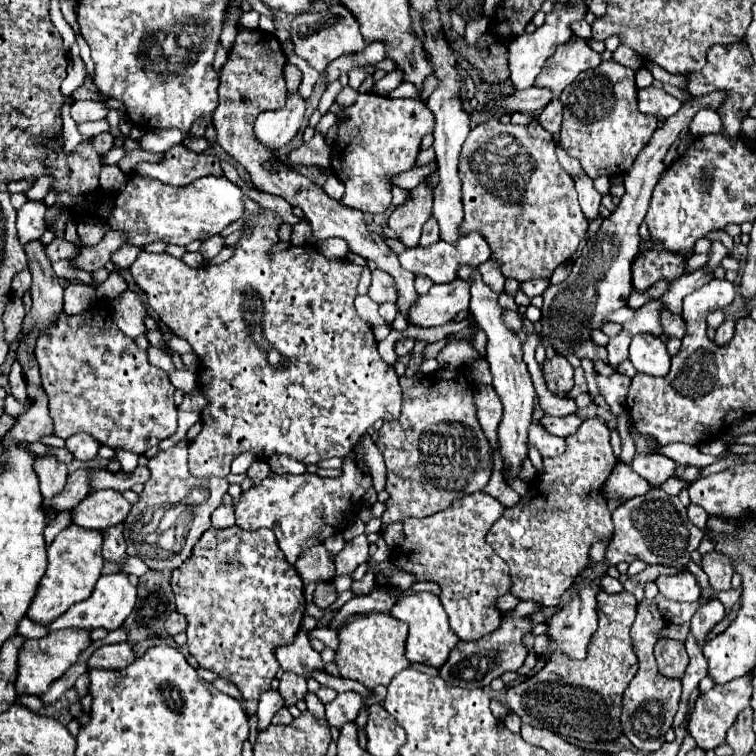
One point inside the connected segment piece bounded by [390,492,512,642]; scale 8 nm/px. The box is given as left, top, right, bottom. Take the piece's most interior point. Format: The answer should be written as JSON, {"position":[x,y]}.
{"position":[449,548]}

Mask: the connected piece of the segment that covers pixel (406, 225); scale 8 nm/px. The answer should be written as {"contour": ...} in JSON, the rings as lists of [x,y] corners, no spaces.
{"contour":[[[424,180],[418,188],[410,190],[410,198],[388,216],[388,226],[398,232],[404,246],[412,248],[418,246],[422,226],[430,216],[432,216],[432,188],[428,188]]]}

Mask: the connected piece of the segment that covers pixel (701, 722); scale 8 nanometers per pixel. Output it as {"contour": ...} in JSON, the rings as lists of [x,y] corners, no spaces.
{"contour":[[[750,676],[736,678],[724,686],[714,686],[706,694],[700,694],[688,723],[688,728],[697,746],[709,751],[718,748],[720,744],[724,744],[728,728],[734,724],[738,712],[742,712],[750,704],[750,696],[752,696],[752,678]]]}

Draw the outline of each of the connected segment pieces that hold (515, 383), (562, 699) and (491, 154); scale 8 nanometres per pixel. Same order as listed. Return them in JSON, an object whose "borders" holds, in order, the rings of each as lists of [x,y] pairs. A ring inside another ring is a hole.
{"borders":[[[[460,268],[458,274],[460,280],[468,280],[470,284],[470,314],[474,316],[478,328],[486,334],[486,362],[490,364],[492,372],[492,386],[496,388],[502,406],[504,406],[504,416],[498,428],[500,436],[500,456],[504,460],[504,468],[510,470],[514,476],[520,474],[522,460],[526,458],[526,442],[528,442],[528,426],[532,424],[532,408],[536,400],[536,392],[530,380],[530,374],[526,370],[526,364],[522,360],[522,342],[520,338],[504,324],[502,320],[502,308],[498,304],[498,294],[492,292],[484,282],[478,272],[478,268]]],[[[600,592],[598,614],[598,630],[588,644],[586,660],[570,660],[556,654],[538,674],[506,690],[508,708],[518,714],[524,724],[548,728],[562,738],[582,742],[612,742],[622,734],[622,694],[638,672],[638,658],[630,638],[636,598],[628,592]]],[[[488,120],[470,130],[462,154],[460,154],[460,180],[464,198],[464,222],[462,234],[478,230],[490,244],[490,260],[498,262],[504,278],[514,278],[518,282],[550,278],[552,272],[570,258],[578,248],[582,236],[588,230],[588,220],[578,204],[572,176],[560,166],[552,134],[544,130],[538,122],[528,126],[502,124],[500,120]]]]}

